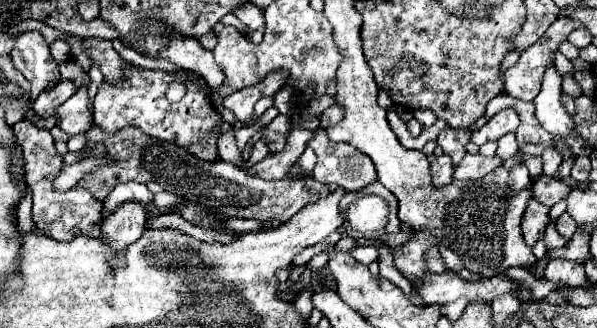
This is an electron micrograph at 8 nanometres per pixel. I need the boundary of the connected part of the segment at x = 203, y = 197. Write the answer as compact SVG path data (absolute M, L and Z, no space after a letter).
M92 126L88 130L88 138L90 138L90 148L94 148L96 142L104 142L108 152L106 156L116 158L118 162L114 166L102 166L96 172L84 176L78 186L86 188L92 192L92 196L96 200L102 202L102 196L106 196L106 192L110 192L110 188L118 182L158 182L164 186L164 190L170 190L178 196L182 196L188 202L200 204L202 208L210 208L210 210L218 210L224 216L234 216L234 218L254 218L254 220L272 220L272 218L280 218L280 220L290 220L298 210L302 210L306 204L312 204L324 196L330 194L330 188L320 184L314 178L282 178L276 182L266 182L258 176L250 176L244 170L240 170L238 166L224 162L224 160L216 160L216 162L204 162L200 158L196 158L194 154L190 154L186 148L180 148L176 144L152 138L142 134L138 128L124 128L116 134L104 134L98 126Z

